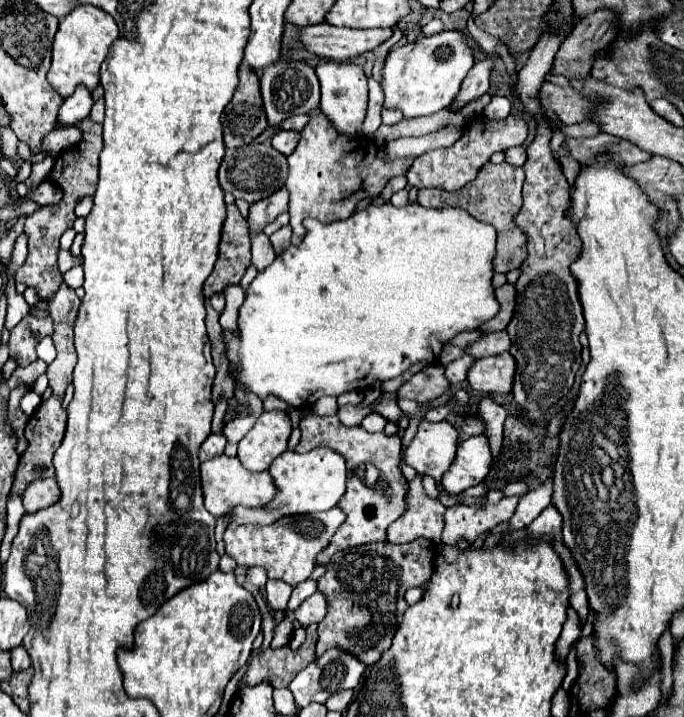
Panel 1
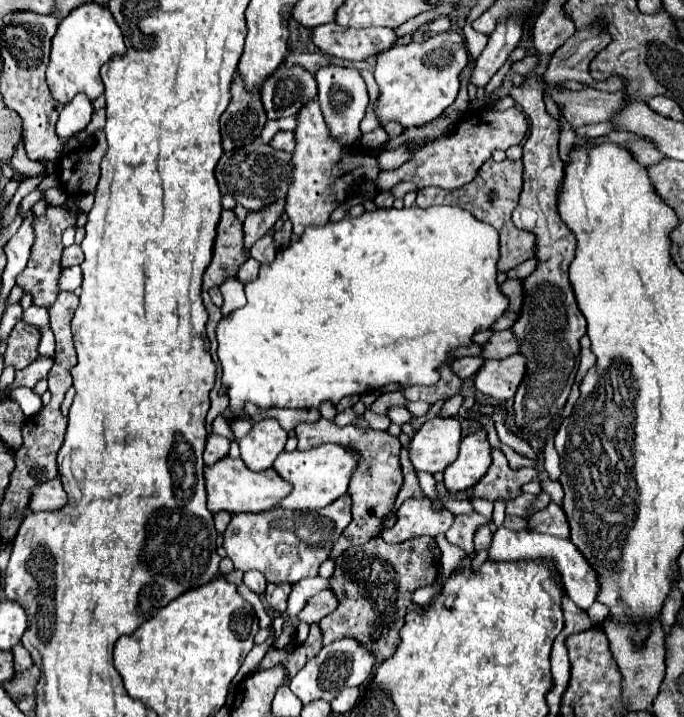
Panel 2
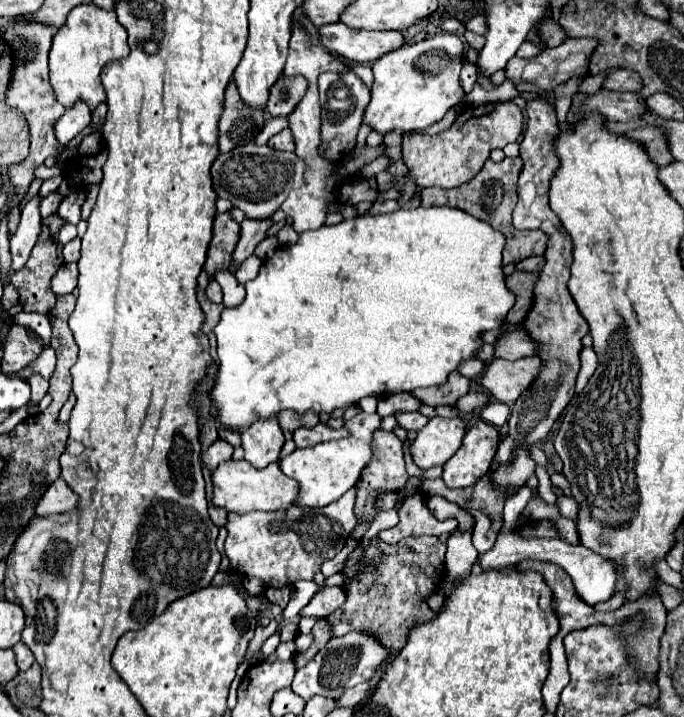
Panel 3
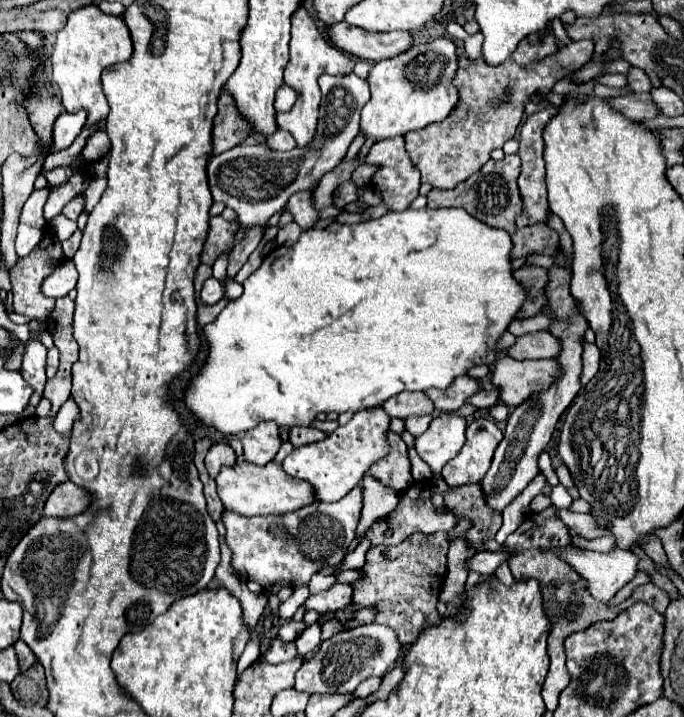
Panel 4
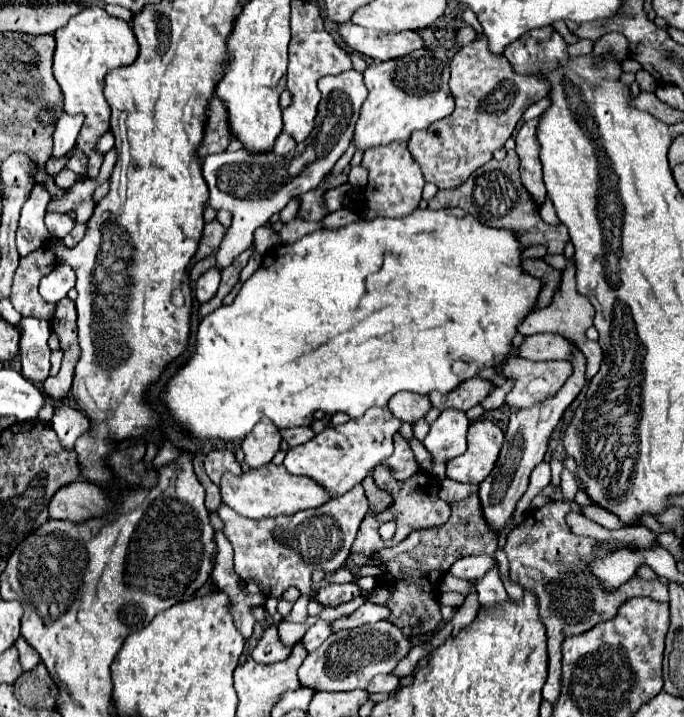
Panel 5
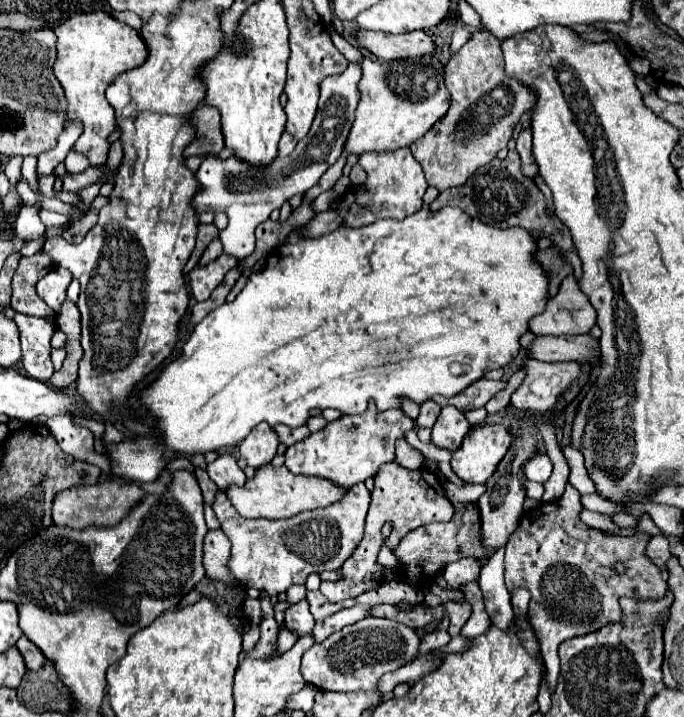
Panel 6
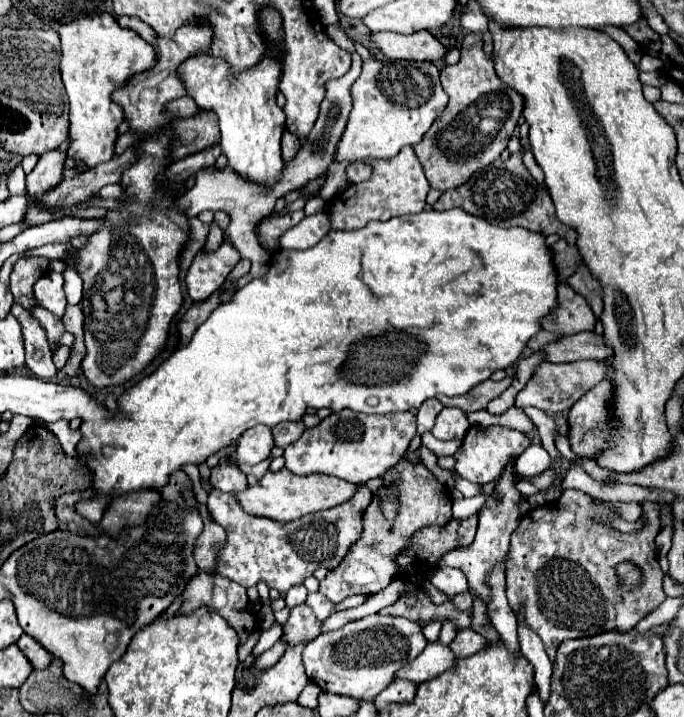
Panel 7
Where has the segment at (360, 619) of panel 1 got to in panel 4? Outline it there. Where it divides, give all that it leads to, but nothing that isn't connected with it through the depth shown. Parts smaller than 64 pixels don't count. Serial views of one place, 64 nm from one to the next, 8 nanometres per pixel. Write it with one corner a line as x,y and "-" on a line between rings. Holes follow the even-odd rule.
412,534
398,546
372,546
366,552
366,564
362,568
362,576
352,582
352,606
342,608
334,614
334,620
342,624
344,630
360,626
354,618
360,608
376,610
376,624
390,626
402,646
412,644
420,630
426,626
434,626
440,622
440,614
436,612
436,598
442,588
442,574
446,574
446,552
448,552
448,536
426,536

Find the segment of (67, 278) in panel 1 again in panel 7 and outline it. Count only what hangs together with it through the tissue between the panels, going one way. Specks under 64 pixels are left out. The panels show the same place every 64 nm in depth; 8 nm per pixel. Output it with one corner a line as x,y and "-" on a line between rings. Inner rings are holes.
48,272
34,284
34,296
40,300
40,306
54,312
56,316
64,314
66,296
64,296
64,272

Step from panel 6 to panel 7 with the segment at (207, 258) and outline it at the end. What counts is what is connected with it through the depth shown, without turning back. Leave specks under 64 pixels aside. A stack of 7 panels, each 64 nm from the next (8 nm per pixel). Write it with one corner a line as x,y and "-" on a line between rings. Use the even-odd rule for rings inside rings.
212,222
210,224
210,234
208,234
208,242
206,242
206,246
204,246
204,250
206,252
214,252
220,244
224,242
224,236
222,236
222,230
218,228
218,224
216,222

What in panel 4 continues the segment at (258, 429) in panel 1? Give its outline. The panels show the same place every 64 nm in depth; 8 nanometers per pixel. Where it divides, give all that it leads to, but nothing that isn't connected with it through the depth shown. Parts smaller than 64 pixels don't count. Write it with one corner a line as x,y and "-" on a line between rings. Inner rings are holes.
260,422
256,428
244,434
242,444
244,444
246,462
266,466
276,456
282,444
278,426
272,422

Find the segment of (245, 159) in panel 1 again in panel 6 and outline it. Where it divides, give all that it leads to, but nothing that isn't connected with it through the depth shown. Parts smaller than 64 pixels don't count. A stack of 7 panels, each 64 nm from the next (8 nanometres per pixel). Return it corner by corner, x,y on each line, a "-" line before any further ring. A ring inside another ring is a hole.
350,64
340,76
330,76
320,82
320,102
314,124
304,140
298,142
296,150
286,158
276,158
272,164
264,168
252,168
252,164
244,164
244,160
236,160
230,156
226,160
218,156
206,156
196,172
200,180
200,192
194,198
194,206
198,212
224,212
228,214
228,228
220,232
220,242
226,256
246,258
254,252
254,230
258,224
266,222
276,208
282,208
294,194
306,194
314,184
318,184
320,176
340,158
344,152
344,140
352,128
354,112
360,102
358,82
362,76
362,68

